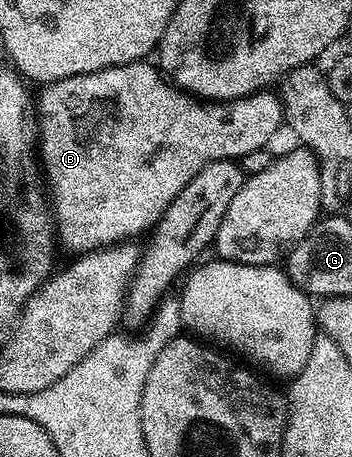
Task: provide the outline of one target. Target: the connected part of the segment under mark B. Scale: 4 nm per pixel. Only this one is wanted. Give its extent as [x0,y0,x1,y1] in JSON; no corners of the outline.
[37,60,285,256]

